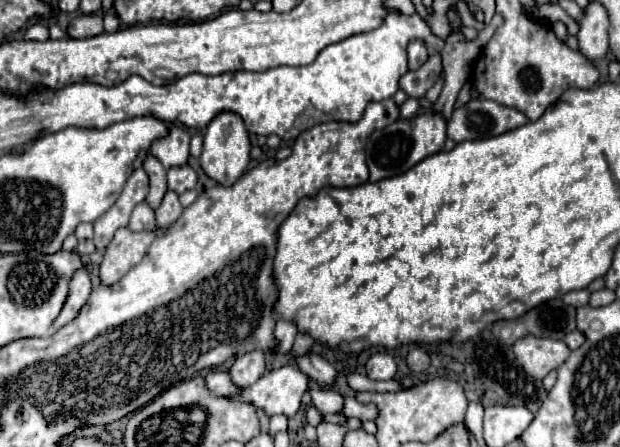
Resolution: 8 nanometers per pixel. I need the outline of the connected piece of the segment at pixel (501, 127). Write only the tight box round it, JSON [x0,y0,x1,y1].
[447,98,527,142]

